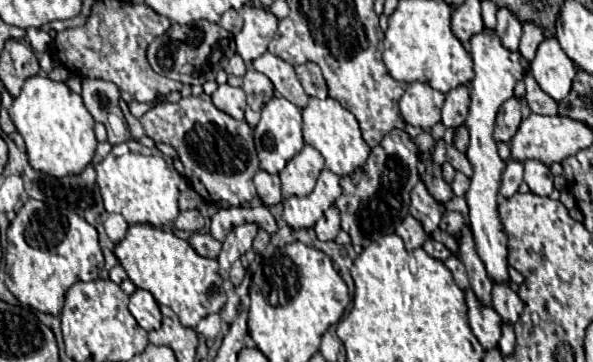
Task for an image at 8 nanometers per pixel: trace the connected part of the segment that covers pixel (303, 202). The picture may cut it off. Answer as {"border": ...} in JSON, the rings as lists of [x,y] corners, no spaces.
{"border":[[[323,168],[321,176],[317,178],[317,184],[313,188],[311,194],[297,198],[291,196],[283,202],[285,210],[283,210],[283,220],[287,226],[291,226],[293,230],[301,230],[301,228],[311,228],[315,226],[315,222],[323,216],[323,212],[335,204],[335,200],[341,196],[341,184],[339,184],[339,176],[333,174],[331,170]]]}

